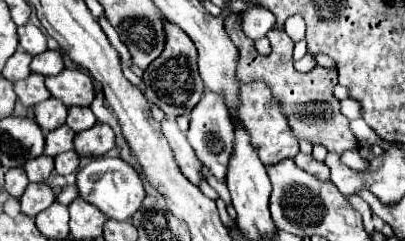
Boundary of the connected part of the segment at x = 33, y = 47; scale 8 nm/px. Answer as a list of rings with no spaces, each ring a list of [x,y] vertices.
[[[26,23],[18,27],[18,37],[20,37],[20,47],[30,55],[38,55],[46,51],[46,35],[36,25]]]

